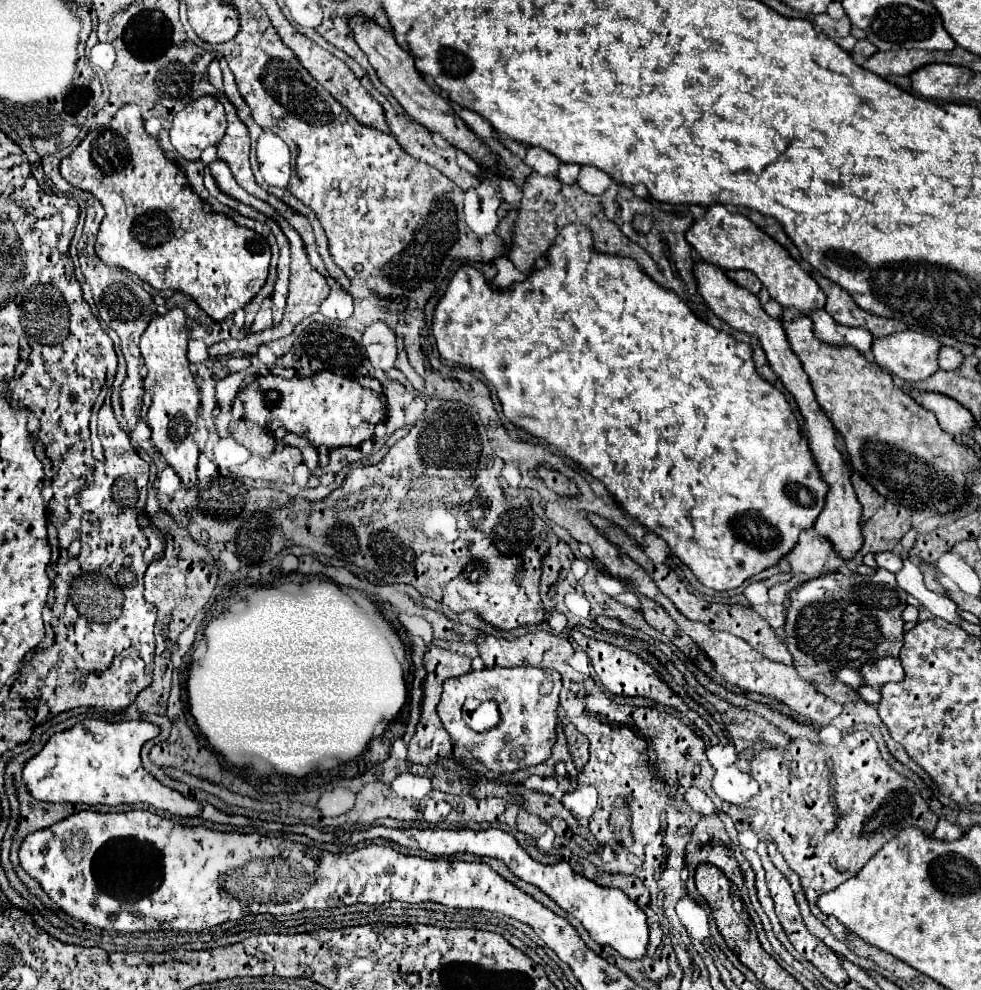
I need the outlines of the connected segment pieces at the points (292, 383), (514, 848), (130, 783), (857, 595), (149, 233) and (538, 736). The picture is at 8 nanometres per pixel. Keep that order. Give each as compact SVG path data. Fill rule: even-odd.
M318 372L310 378L280 378L274 374L268 376L258 376L252 382L244 386L240 392L240 400L244 404L244 418L252 420L254 424L274 424L278 420L278 426L282 426L286 432L298 434L308 438L312 446L326 446L328 450L342 448L342 446L352 446L358 448L364 440L374 436L374 426L382 422L386 408L380 402L380 398L372 390L364 390L356 380L332 374L332 372Z
M280 826L282 832L298 832L306 834L314 840L320 842L346 842L346 844L358 844L364 840L374 840L374 838L384 838L392 840L404 848L410 850L424 850L432 856L452 856L458 852L468 852L474 856L492 856L502 860L518 878L524 882L530 882L538 886L550 900L554 900L564 912L574 916L590 934L590 938L598 944L612 946L618 954L622 954L628 960L642 960L648 950L648 926L646 926L646 916L644 912L632 904L626 894L618 888L602 888L596 882L572 872L572 868L564 862L556 866L544 866L528 856L524 848L516 842L516 838L504 830L402 830L402 828L386 828L386 826L374 826L362 832L336 832L334 838L332 834L322 834L322 830L312 828L312 826Z
M82 720L74 728L54 734L34 758L24 764L22 780L40 802L60 802L60 804L148 804L156 810L166 810L182 818L200 818L220 824L242 824L250 826L244 816L226 816L208 802L196 802L184 798L176 790L162 786L150 772L142 768L140 748L146 740L156 738L160 728L150 722L106 722L106 720Z
M876 568L870 576L850 570L830 572L804 582L790 594L784 634L794 638L798 650L814 662L826 662L834 670L860 668L860 664L876 658L898 656L904 634L902 612L906 596L896 584L894 574L884 568Z
M116 112L116 116L110 120L110 124L100 126L100 128L94 130L94 132L88 132L88 136L80 142L80 146L78 146L70 156L66 156L66 158L60 162L60 174L62 174L64 180L70 182L72 186L76 186L76 188L80 188L80 190L92 192L92 194L100 200L100 204L104 206L106 216L104 216L104 220L102 220L102 224L100 224L100 230L98 230L98 236L96 236L96 254L98 254L98 258L100 258L106 266L124 268L124 270L136 274L140 280L148 282L148 284L150 284L152 288L156 288L156 290L180 290L180 292L184 292L186 296L190 296L190 298L198 304L198 308L202 308L202 310L204 310L212 320L216 320L216 322L222 322L224 318L232 316L236 310L244 308L244 306L260 292L260 288L264 286L266 276L268 276L268 264L270 264L270 246L268 246L268 242L266 242L260 234L256 234L256 232L252 232L252 230L248 230L248 228L244 228L244 226L238 226L238 224L236 224L232 218L228 218L226 214L220 214L220 212L214 212L214 214L212 214L212 212L204 212L204 204L202 204L200 196L190 188L190 184L188 184L184 172L182 172L178 166L170 164L170 162L164 158L164 152L162 152L162 148L156 144L156 140L146 134L146 130L144 130L144 120L142 120L140 112Z
M484 668L480 672L468 672L444 682L444 692L438 702L438 716L444 730L450 734L454 746L468 748L474 758L482 762L494 774L508 774L522 768L542 764L550 758L550 750L556 742L558 708L560 708L562 678L556 670L544 668ZM464 700L494 700L498 704L500 722L486 730L474 732L462 716Z

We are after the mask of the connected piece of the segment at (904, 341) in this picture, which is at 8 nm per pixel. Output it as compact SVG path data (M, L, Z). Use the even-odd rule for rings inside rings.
M906 330L906 332L898 332L896 336L888 336L884 340L874 340L872 354L876 358L876 364L884 372L898 376L902 380L908 380L908 382L920 382L920 380L930 378L932 372L938 370L940 348L942 348L942 344L936 338L924 336L924 334L914 332L914 330Z

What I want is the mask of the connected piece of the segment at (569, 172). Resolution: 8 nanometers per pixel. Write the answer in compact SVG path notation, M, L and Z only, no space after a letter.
M562 164L556 176L564 180L564 184L576 184L578 174L580 174L580 164Z

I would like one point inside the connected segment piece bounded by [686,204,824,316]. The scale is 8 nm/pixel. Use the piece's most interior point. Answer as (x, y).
(729, 240)

